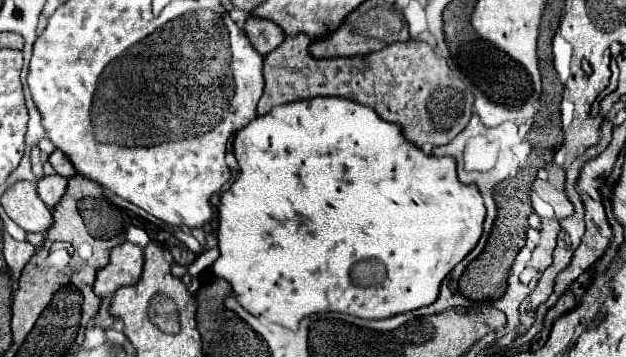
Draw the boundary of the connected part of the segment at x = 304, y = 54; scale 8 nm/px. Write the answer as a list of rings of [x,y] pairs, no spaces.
[[[309,36],[285,38],[277,50],[263,58],[265,90],[257,114],[267,114],[279,104],[315,96],[341,96],[373,108],[383,120],[403,126],[405,138],[423,144],[449,144],[469,122],[473,94],[463,80],[449,68],[443,56],[437,56],[425,42],[395,42],[379,52],[353,58],[315,60],[309,54]]]

